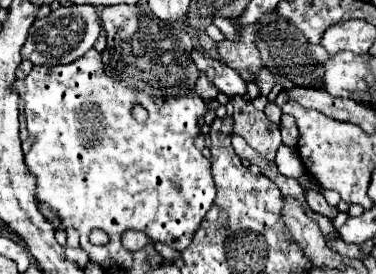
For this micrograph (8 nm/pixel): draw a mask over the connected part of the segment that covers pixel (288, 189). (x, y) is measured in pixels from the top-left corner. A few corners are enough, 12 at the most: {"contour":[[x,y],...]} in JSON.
{"contour":[[278,175],[278,189],[284,195],[300,197],[304,203],[304,189],[296,179]]}

